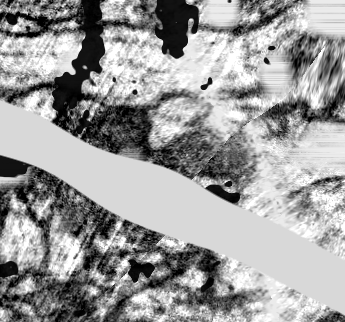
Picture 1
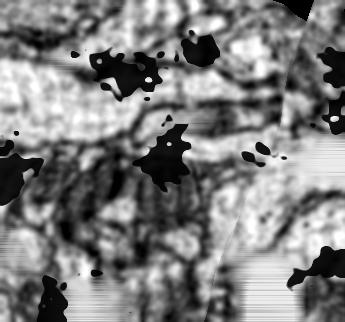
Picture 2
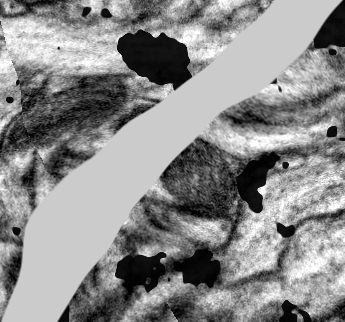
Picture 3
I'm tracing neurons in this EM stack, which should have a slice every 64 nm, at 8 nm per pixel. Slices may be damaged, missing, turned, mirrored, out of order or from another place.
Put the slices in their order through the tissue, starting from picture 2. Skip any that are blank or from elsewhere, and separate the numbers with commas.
2, 3, 1

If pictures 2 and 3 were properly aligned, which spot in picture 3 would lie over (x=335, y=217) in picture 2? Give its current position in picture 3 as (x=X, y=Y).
(x=330, y=236)

